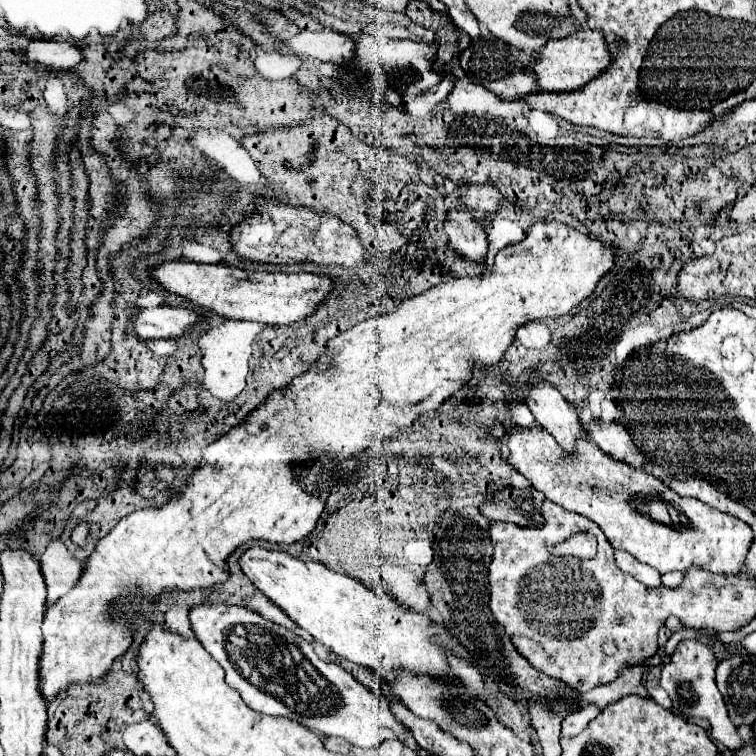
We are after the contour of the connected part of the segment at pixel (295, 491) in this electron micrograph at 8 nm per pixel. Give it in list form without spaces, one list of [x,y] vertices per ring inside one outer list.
[[[552,221],[552,223],[536,223],[534,227],[530,227],[528,235],[524,241],[520,241],[518,245],[512,245],[512,247],[504,247],[496,259],[494,259],[494,267],[490,269],[490,275],[476,275],[476,277],[458,277],[458,279],[450,279],[446,283],[440,283],[416,297],[410,297],[410,299],[404,299],[396,311],[392,313],[386,313],[386,315],[380,315],[376,319],[368,319],[368,321],[362,321],[362,323],[356,323],[352,325],[350,329],[346,329],[344,333],[340,333],[338,337],[330,339],[328,341],[328,349],[326,353],[316,361],[316,365],[312,365],[310,371],[298,375],[294,381],[290,381],[290,385],[282,391],[274,391],[272,395],[266,397],[266,401],[254,409],[244,425],[238,425],[234,429],[230,429],[226,435],[222,435],[220,439],[216,439],[212,445],[208,445],[202,453],[202,459],[198,461],[196,469],[186,477],[184,481],[184,487],[180,487],[164,505],[154,505],[154,507],[148,507],[148,509],[140,509],[140,511],[134,511],[130,515],[126,515],[124,519],[120,519],[120,523],[104,537],[98,541],[98,547],[96,551],[88,557],[86,561],[86,569],[80,577],[80,581],[76,583],[76,587],[66,595],[62,597],[54,607],[50,607],[44,615],[44,653],[42,653],[42,659],[40,659],[40,677],[42,677],[42,685],[40,685],[40,691],[44,693],[46,701],[54,701],[56,699],[56,693],[60,693],[60,689],[68,689],[70,683],[80,683],[80,681],[98,681],[104,673],[108,673],[108,669],[112,667],[114,659],[124,655],[128,645],[132,643],[132,637],[134,637],[134,629],[124,625],[124,623],[118,623],[118,621],[112,621],[110,615],[114,613],[114,605],[120,601],[126,603],[132,602],[132,598],[136,597],[138,594],[138,589],[142,589],[142,593],[148,597],[148,601],[156,603],[160,599],[160,595],[164,593],[170,593],[170,591],[194,591],[194,589],[212,589],[214,585],[220,585],[224,581],[228,581],[228,575],[230,575],[230,569],[228,569],[228,563],[226,559],[240,547],[244,545],[248,539],[264,539],[264,541],[270,541],[270,543],[296,543],[300,539],[304,539],[306,535],[312,533],[312,529],[316,527],[318,523],[318,517],[324,509],[324,501],[320,497],[314,497],[312,493],[304,491],[300,487],[300,473],[296,469],[308,465],[308,463],[316,463],[320,461],[322,457],[328,457],[328,459],[334,459],[334,461],[344,461],[344,459],[356,459],[360,457],[362,453],[366,453],[368,449],[376,449],[380,443],[386,443],[390,439],[394,439],[400,431],[408,429],[410,425],[414,425],[414,421],[418,417],[422,417],[424,413],[430,413],[430,411],[436,411],[444,399],[452,397],[458,389],[462,389],[466,383],[470,383],[472,379],[472,373],[476,369],[476,365],[482,365],[482,367],[490,367],[494,363],[498,363],[508,345],[512,343],[514,339],[514,333],[518,327],[522,327],[524,323],[528,321],[542,321],[546,317],[560,317],[560,315],[566,315],[572,307],[576,307],[578,303],[582,303],[586,297],[592,295],[592,291],[596,289],[598,281],[602,279],[602,275],[606,275],[614,265],[614,253],[612,249],[608,247],[602,247],[602,243],[594,237],[588,237],[588,235],[582,235],[578,233],[576,229],[570,229],[566,227],[564,223],[558,223],[558,221]]]

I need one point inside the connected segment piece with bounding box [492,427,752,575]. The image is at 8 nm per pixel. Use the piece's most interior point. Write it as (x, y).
(604, 490)

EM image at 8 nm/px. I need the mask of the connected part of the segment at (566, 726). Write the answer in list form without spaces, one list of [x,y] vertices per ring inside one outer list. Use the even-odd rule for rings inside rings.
[[[586,705],[574,713],[570,713],[564,721],[562,721],[562,735],[564,737],[572,737],[572,735],[578,735],[582,729],[588,727],[588,723],[592,719],[596,719],[604,709],[602,707],[596,707],[596,705]]]

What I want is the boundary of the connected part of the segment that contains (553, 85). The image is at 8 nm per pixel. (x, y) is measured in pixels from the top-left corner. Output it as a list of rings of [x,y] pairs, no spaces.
[[[582,27],[576,35],[548,41],[544,49],[538,53],[538,63],[534,67],[538,75],[538,85],[544,91],[554,91],[554,93],[566,93],[584,87],[588,81],[598,77],[602,71],[606,71],[612,63],[612,55],[606,45],[606,37],[598,29],[588,29]]]

